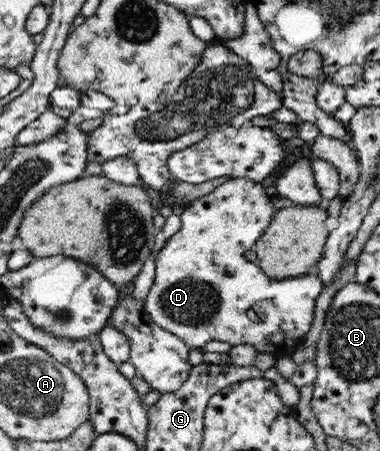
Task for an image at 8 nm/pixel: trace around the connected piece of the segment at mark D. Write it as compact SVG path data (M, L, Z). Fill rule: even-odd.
M245 177L229 178L224 183L221 183L213 193L188 202L180 215L181 226L178 233L175 233L160 250L160 253L154 257L154 262L157 265L155 278L146 299L143 301L145 312L150 316L150 319L162 329L173 333L176 337L181 338L182 341L187 342L192 348L202 350L209 341L227 341L233 347L240 344L253 345L258 353L271 353L276 358L291 356L302 345L304 336L309 333L309 329L313 325L317 297L321 295L321 291L325 288L325 285L316 271L311 271L305 276L277 280L276 278L268 277L258 263L246 260L244 253L264 235L266 228L271 224L273 215L274 207L270 203L270 199L268 199L262 183L252 183L252 181Z

